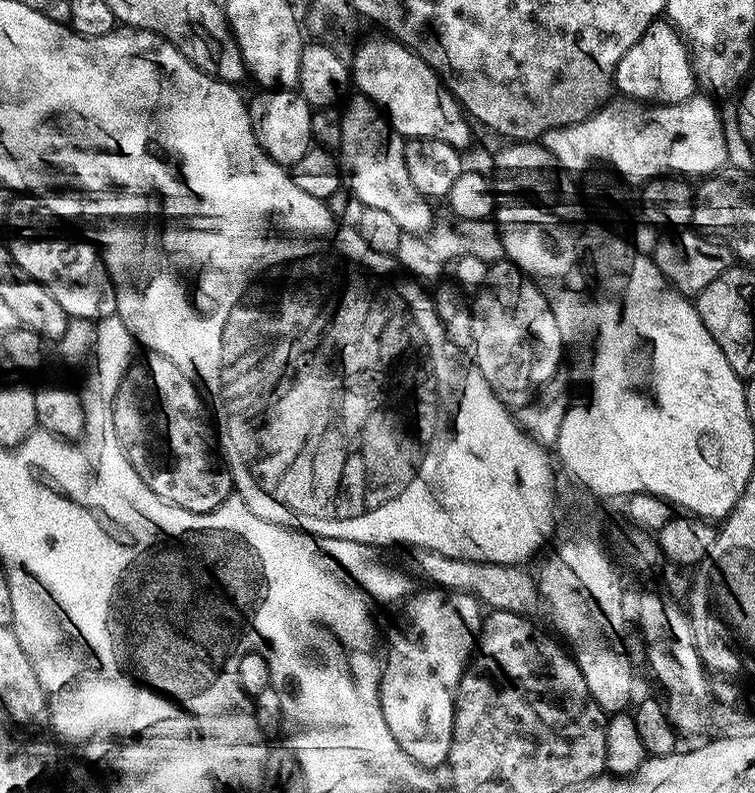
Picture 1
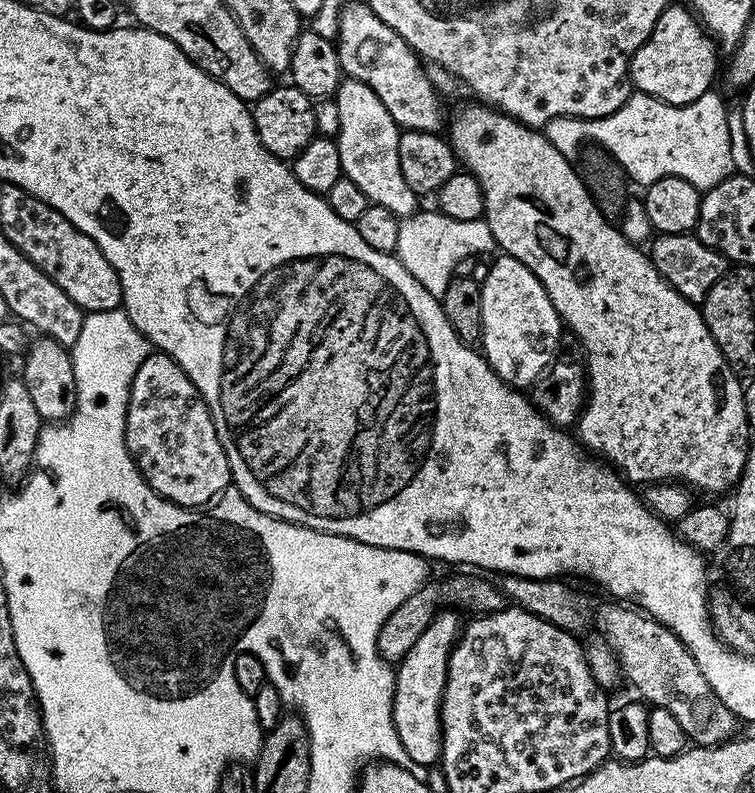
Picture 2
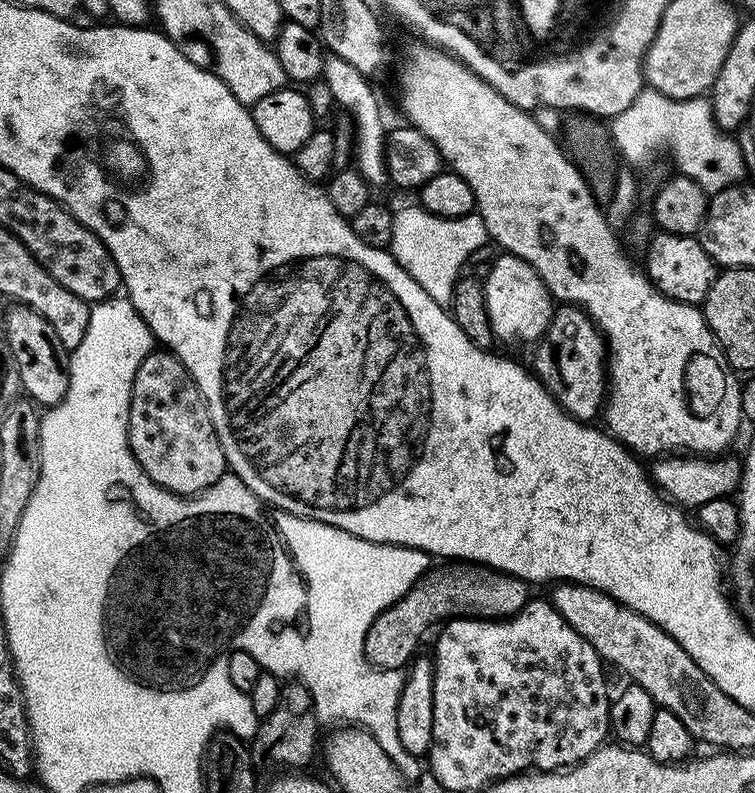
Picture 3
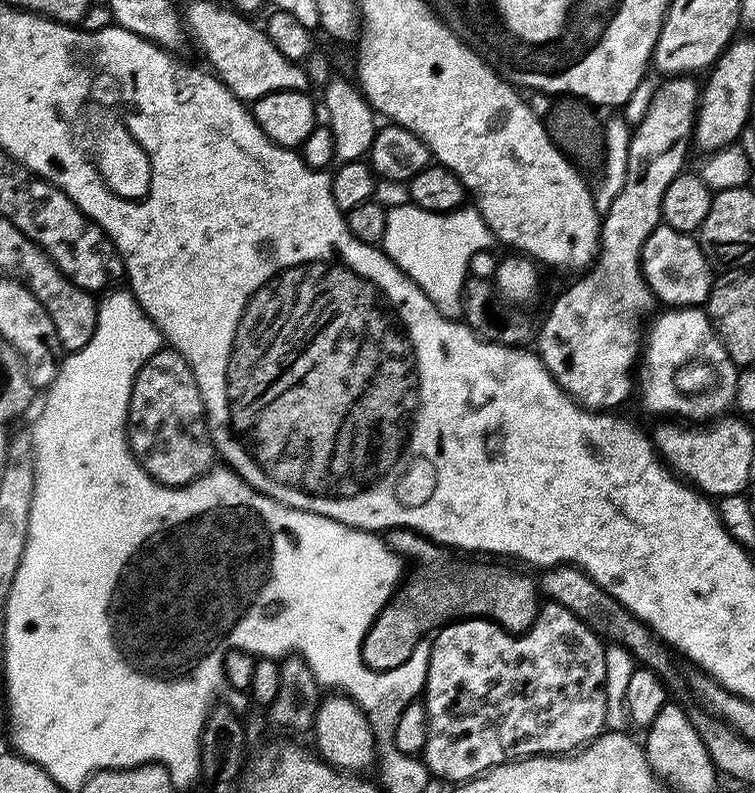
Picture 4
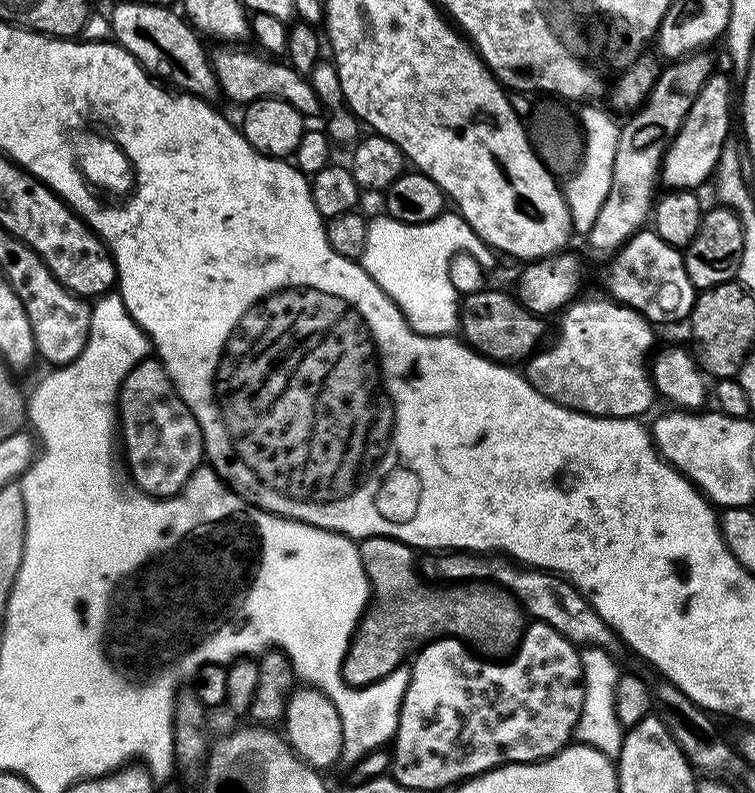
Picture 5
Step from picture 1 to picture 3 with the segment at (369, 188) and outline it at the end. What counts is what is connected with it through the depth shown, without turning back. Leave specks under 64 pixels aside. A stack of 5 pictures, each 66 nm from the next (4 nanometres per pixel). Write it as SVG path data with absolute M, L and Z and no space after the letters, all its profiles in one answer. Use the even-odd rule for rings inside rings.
M328 54L324 57L323 83L326 82L331 96L350 114L354 122L356 144L354 146L354 166L373 187L386 184L388 171L385 169L385 135L384 120L378 98L370 86L371 81L350 63L337 56Z

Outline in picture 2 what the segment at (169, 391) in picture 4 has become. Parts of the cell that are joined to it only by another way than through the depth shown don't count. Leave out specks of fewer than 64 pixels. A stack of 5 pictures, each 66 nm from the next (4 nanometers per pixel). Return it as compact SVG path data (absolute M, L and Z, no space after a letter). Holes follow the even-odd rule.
M153 351L134 374L124 418L124 444L146 483L163 500L169 500L179 508L203 509L200 508L203 504L211 505L217 497L228 492L232 484L230 462L216 433L208 403L192 385L192 379L178 366L176 357L165 352Z

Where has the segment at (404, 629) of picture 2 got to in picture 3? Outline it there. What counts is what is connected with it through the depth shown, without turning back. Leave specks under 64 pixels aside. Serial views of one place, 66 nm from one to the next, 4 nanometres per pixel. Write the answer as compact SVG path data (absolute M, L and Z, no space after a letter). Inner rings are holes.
M452 562L448 565L449 568L433 567L425 572L424 577L405 596L397 598L389 608L376 614L376 621L369 628L372 636L366 634L364 643L366 658L372 656L370 663L374 660L384 660L384 664L394 664L397 668L403 669L417 655L416 647L419 646L420 639L429 634L432 626L428 620L431 620L434 626L440 624L436 616L444 617L446 622L453 618L507 618L515 616L530 599L529 585L507 572L495 571L490 567L471 562ZM392 644L404 644L404 652L400 652L400 648L392 652Z

